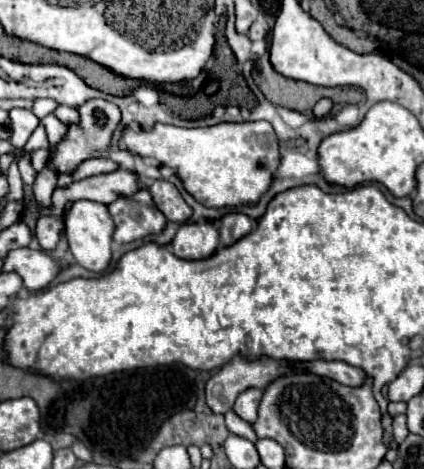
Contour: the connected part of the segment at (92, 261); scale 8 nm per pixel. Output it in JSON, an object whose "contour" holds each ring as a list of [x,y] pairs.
{"contour":[[[75,201],[65,219],[65,237],[69,241],[75,261],[93,273],[105,271],[113,257],[113,251],[111,251],[113,229],[115,229],[115,225],[113,225],[113,219],[109,217],[109,211],[105,205],[95,203],[95,201]]]}

